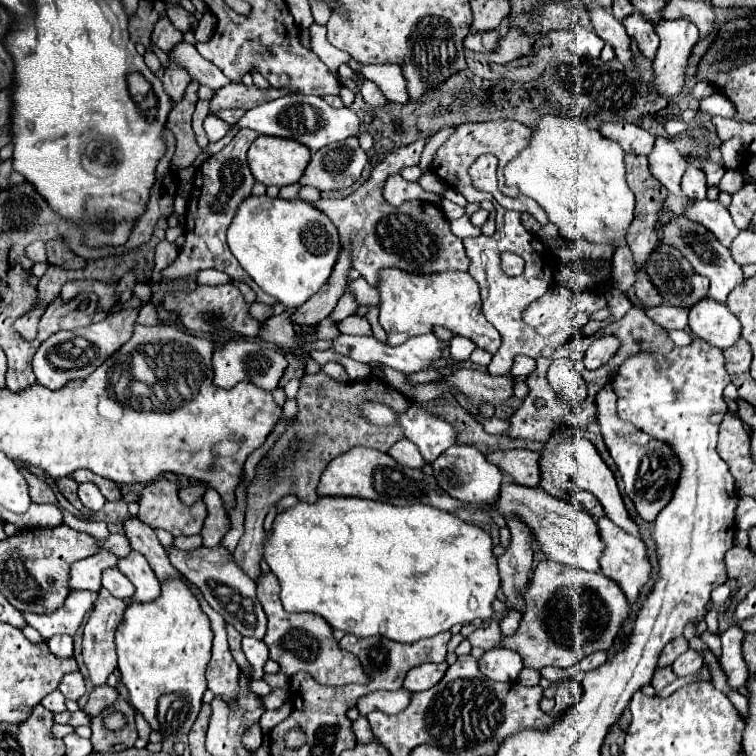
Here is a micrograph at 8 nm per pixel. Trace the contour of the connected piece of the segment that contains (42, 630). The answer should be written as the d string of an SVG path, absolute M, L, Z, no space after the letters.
M70 593L60 609L48 613L24 613L24 617L28 617L28 625L32 625L44 639L50 639L52 635L74 635L96 597L98 593Z

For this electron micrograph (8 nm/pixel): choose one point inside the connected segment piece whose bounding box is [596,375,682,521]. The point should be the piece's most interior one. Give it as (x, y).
(650, 469)

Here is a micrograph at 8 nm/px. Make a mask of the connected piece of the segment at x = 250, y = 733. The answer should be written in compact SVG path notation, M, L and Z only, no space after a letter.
M256 723L256 725L252 725L252 727L244 733L242 743L244 743L244 747L246 747L250 753L252 753L252 751L256 751L256 749L260 747L260 743L262 743L262 731L260 731L258 723Z

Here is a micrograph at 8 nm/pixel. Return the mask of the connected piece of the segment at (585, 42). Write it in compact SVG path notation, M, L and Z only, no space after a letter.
M584 27L574 29L574 41L570 43L570 51L578 57L600 57L600 51L606 43L596 37L594 31L588 31Z

